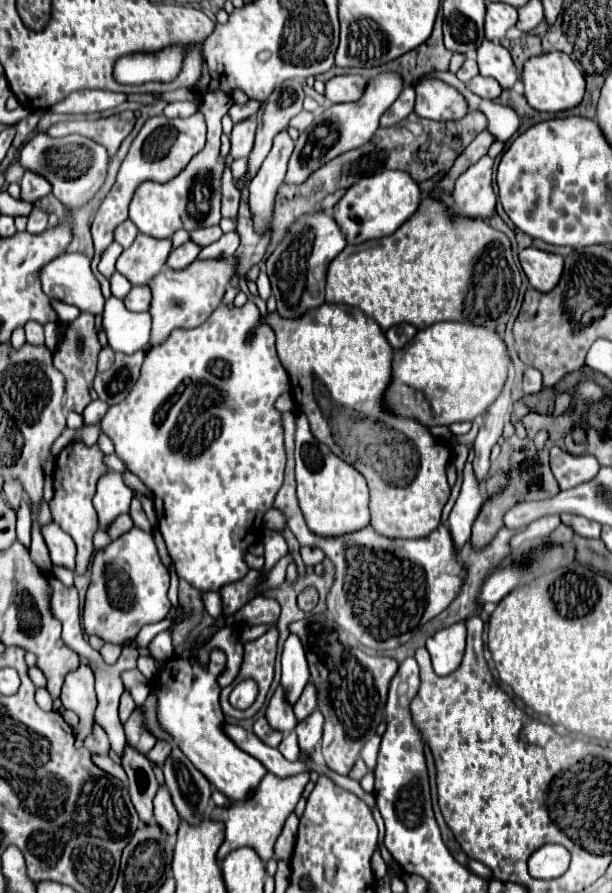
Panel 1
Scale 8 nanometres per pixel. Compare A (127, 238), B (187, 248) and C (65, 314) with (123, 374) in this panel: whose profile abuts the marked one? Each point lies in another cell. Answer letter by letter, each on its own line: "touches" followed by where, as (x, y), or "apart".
A: apart
B: apart
C: apart

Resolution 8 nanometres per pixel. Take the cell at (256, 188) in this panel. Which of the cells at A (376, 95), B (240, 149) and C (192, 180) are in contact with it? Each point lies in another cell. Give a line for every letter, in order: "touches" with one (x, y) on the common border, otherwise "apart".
A: touches (289, 158)
B: apart
C: apart

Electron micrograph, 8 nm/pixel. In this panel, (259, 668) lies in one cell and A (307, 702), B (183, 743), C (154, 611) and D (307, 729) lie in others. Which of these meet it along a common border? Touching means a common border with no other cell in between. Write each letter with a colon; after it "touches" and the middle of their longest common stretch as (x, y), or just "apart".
A: apart
B: touches (219, 703)
C: apart
D: apart

